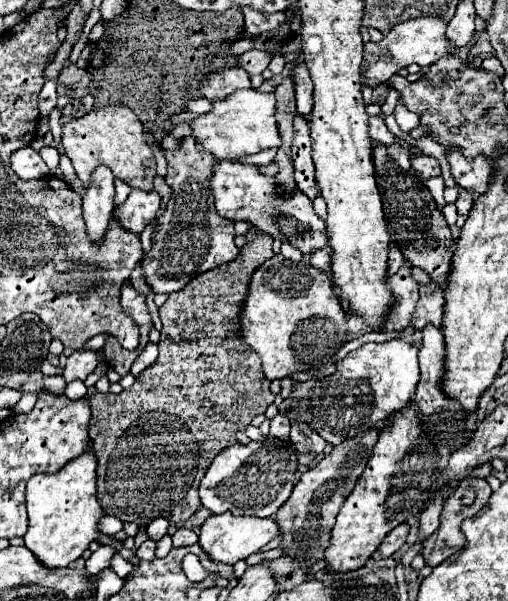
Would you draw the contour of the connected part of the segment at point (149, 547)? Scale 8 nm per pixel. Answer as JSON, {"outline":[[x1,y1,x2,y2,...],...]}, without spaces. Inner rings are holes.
{"outline":[[147,539,147,541,137,549,137,559,143,559,143,561,155,559,155,541,153,541,153,539]]}

